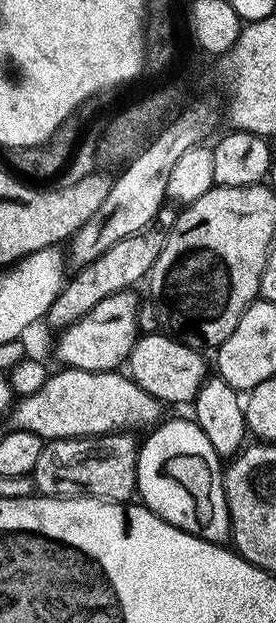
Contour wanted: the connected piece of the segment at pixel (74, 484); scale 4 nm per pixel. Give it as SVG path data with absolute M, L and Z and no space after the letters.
M115 431L112 435L88 435L85 439L53 439L45 442L42 453L38 453L38 465L32 470L35 490L53 497L87 497L106 499L110 503L129 502L137 494L136 453L138 439L127 431Z

